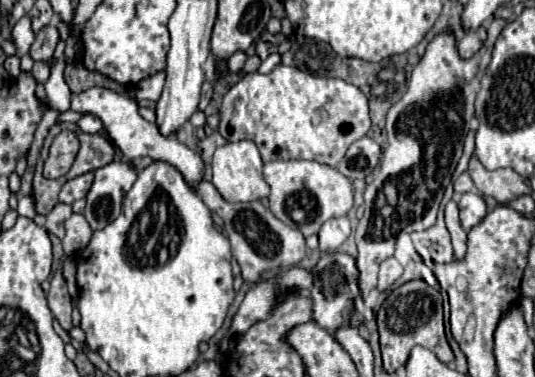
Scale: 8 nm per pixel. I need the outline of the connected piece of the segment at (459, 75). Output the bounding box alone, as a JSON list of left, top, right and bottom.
[356,17,506,295]

